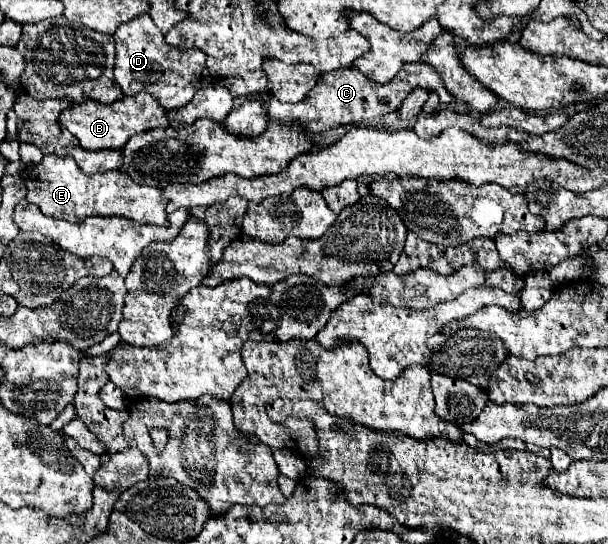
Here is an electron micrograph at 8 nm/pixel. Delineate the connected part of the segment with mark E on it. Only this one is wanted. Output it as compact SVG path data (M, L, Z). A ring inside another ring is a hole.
M44 155L44 159L38 165L28 165L22 173L22 177L26 179L26 187L28 187L28 195L26 199L34 205L40 207L40 211L48 217L54 219L66 219L70 223L78 223L90 215L120 215L126 219L132 219L136 223L150 223L150 225L166 225L168 223L168 215L166 215L166 197L162 189L154 189L148 185L136 185L126 173L122 171L108 171L108 173L98 173L98 175L82 175L82 171L78 171L78 165L74 163L74 159L70 157L50 157Z

